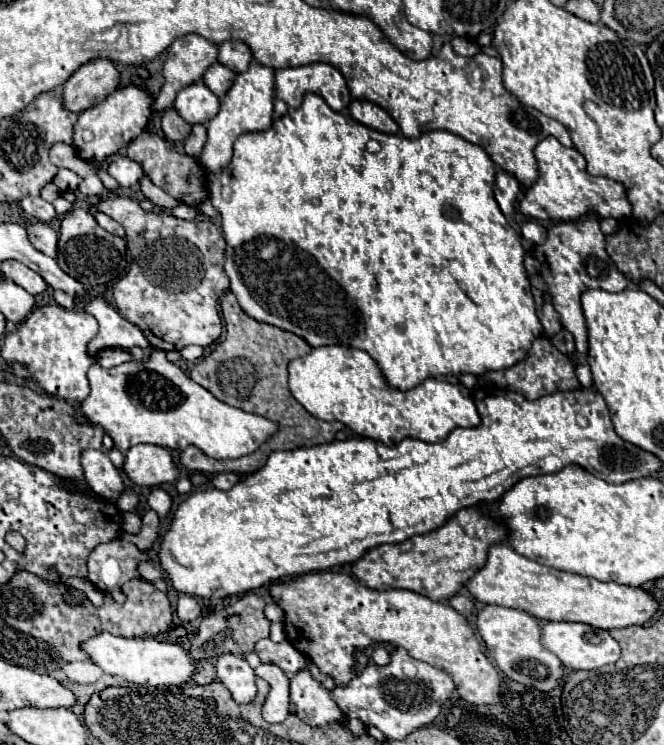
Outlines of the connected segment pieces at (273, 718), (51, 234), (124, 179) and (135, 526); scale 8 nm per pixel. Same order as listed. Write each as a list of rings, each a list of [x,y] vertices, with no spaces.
[[[261,664],[255,668],[255,674],[269,682],[271,690],[267,702],[263,704],[263,718],[267,722],[283,722],[289,716],[289,676],[283,674],[277,666]]]
[[[43,222],[27,224],[27,236],[39,252],[55,258],[55,254],[57,254],[57,232],[51,226],[47,226]]]
[[[117,154],[117,156],[113,156],[113,158],[109,160],[107,172],[109,172],[111,178],[117,180],[117,184],[119,184],[121,188],[133,186],[133,184],[143,176],[141,166],[139,166],[135,160],[131,160],[131,158],[127,158],[127,156],[121,156],[121,154]]]
[[[123,512],[123,514],[121,514],[121,518],[123,518],[121,528],[123,528],[125,532],[137,534],[137,532],[141,530],[141,518],[139,518],[137,514],[133,514],[133,512]]]

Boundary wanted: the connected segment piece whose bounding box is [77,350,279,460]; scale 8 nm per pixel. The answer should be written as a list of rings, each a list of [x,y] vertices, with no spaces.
[[[163,350],[139,364],[125,362],[109,370],[95,362],[89,368],[89,384],[91,392],[83,400],[77,418],[79,422],[103,426],[123,454],[137,444],[155,444],[169,450],[185,450],[193,444],[209,458],[233,460],[253,454],[279,428],[273,420],[217,400],[179,366],[171,364]]]

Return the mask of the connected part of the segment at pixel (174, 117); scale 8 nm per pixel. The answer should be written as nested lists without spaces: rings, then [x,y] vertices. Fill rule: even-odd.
[[[165,110],[161,116],[161,128],[167,140],[171,142],[183,142],[187,138],[187,134],[191,134],[191,124],[183,122],[183,118],[179,118],[179,114],[175,114],[175,110]]]

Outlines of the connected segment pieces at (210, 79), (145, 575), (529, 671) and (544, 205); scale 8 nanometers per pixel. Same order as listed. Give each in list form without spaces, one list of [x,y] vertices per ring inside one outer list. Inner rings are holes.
[[[213,64],[207,68],[205,76],[203,76],[203,84],[217,96],[217,98],[223,98],[227,94],[227,90],[233,86],[233,80],[235,80],[235,72],[233,70],[227,70],[227,66],[223,64]]]
[[[141,562],[138,570],[140,577],[149,582],[158,581],[163,578],[161,570],[151,563]]]
[[[487,604],[483,610],[479,610],[475,626],[487,648],[487,656],[509,680],[525,686],[535,686],[541,692],[549,692],[563,678],[563,664],[539,642],[541,628],[531,614],[515,608]]]
[[[547,136],[535,146],[535,160],[539,166],[539,178],[523,192],[519,200],[519,212],[535,220],[575,220],[585,216],[589,210],[601,218],[627,218],[631,216],[631,204],[627,202],[623,186],[609,178],[591,176],[585,168],[585,158],[575,148],[565,148],[557,138]]]

